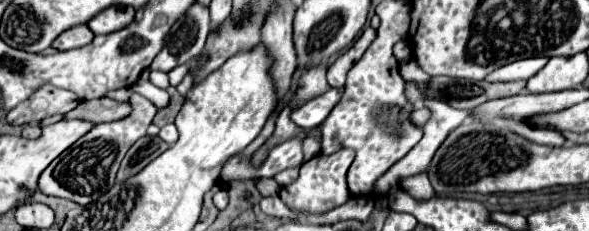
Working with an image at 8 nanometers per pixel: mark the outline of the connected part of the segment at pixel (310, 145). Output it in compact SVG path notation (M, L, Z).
M305 139L305 143L303 143L303 159L305 161L319 155L319 151L321 151L321 143L317 139Z

